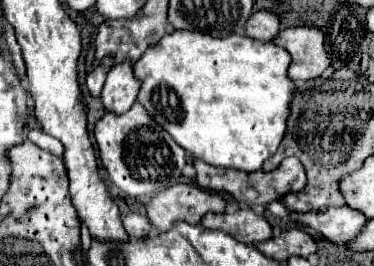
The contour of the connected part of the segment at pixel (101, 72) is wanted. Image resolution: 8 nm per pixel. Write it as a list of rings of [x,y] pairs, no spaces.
[[[103,59],[97,67],[93,67],[87,75],[87,89],[93,97],[99,97],[101,95],[101,89],[103,89],[103,83],[105,83],[105,75],[107,71],[113,67],[113,59]]]

